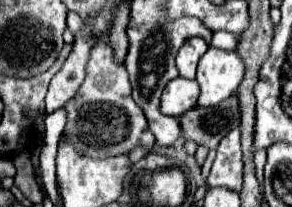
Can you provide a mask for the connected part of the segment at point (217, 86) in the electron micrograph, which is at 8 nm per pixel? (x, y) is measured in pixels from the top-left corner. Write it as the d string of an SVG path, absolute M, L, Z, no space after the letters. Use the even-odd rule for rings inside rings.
M210 47L198 63L196 81L200 85L198 105L216 107L238 89L242 81L242 61L234 51Z

